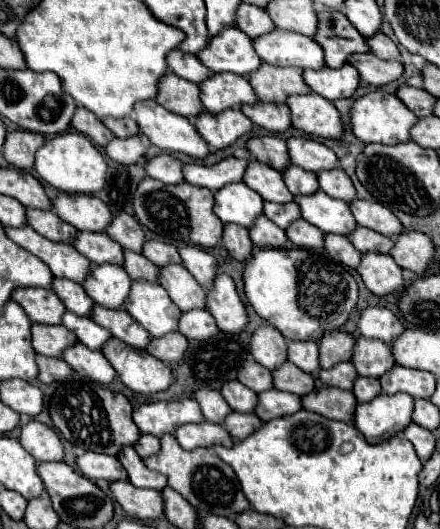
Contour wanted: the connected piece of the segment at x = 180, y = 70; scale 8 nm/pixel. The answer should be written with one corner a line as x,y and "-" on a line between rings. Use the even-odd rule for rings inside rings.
177,48
171,54
167,54
167,66
179,78
185,78
195,84
201,84
201,80
207,80
209,76
213,76
213,72
207,70
193,54
179,52

